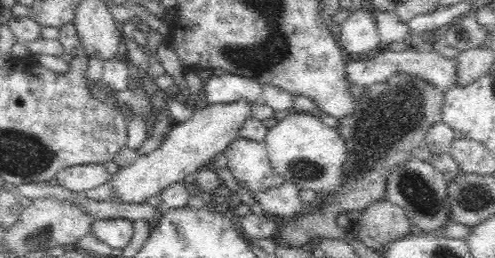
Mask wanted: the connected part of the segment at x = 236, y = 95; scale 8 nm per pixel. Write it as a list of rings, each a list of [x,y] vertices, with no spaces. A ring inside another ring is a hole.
[[[236,74],[213,76],[206,80],[201,97],[203,104],[230,104],[236,101],[262,101],[263,85]]]

